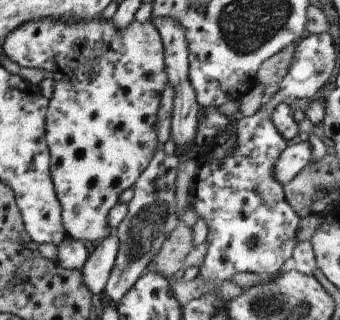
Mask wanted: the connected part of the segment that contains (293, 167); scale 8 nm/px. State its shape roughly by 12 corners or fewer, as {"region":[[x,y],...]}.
{"region":[[309,142],[288,145],[273,167],[282,186],[312,161]]}

